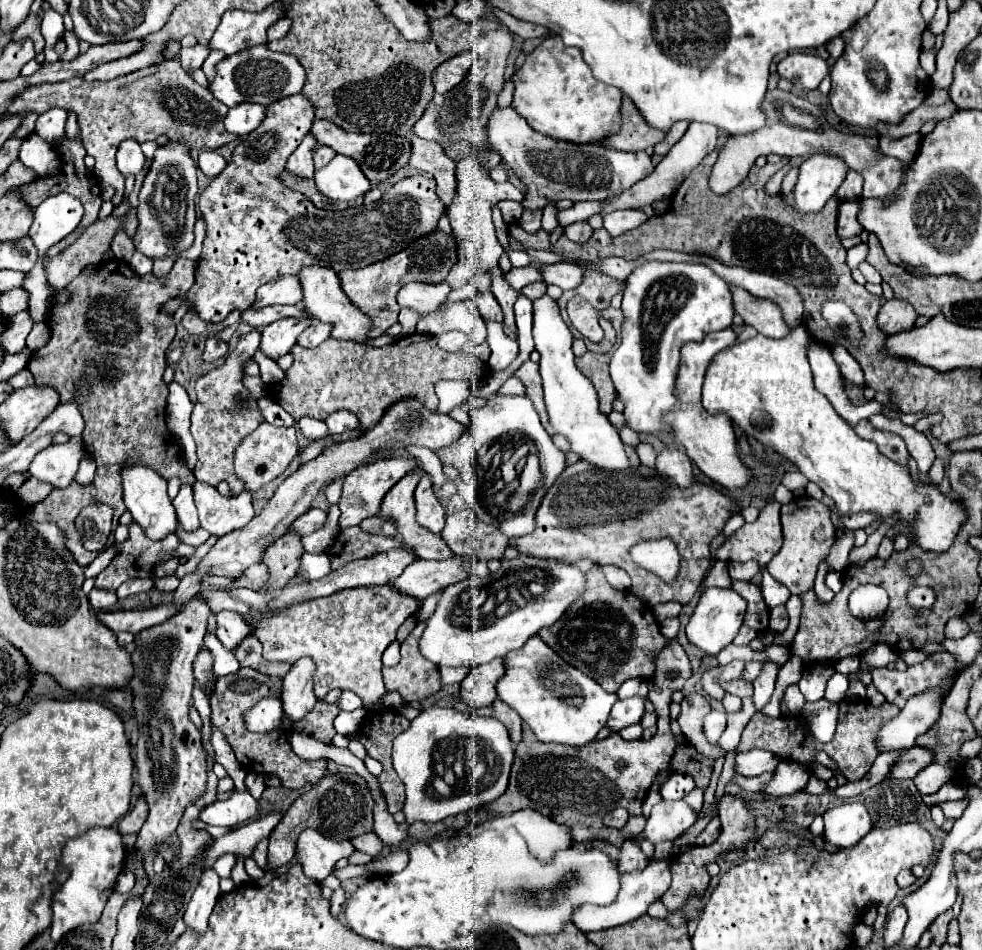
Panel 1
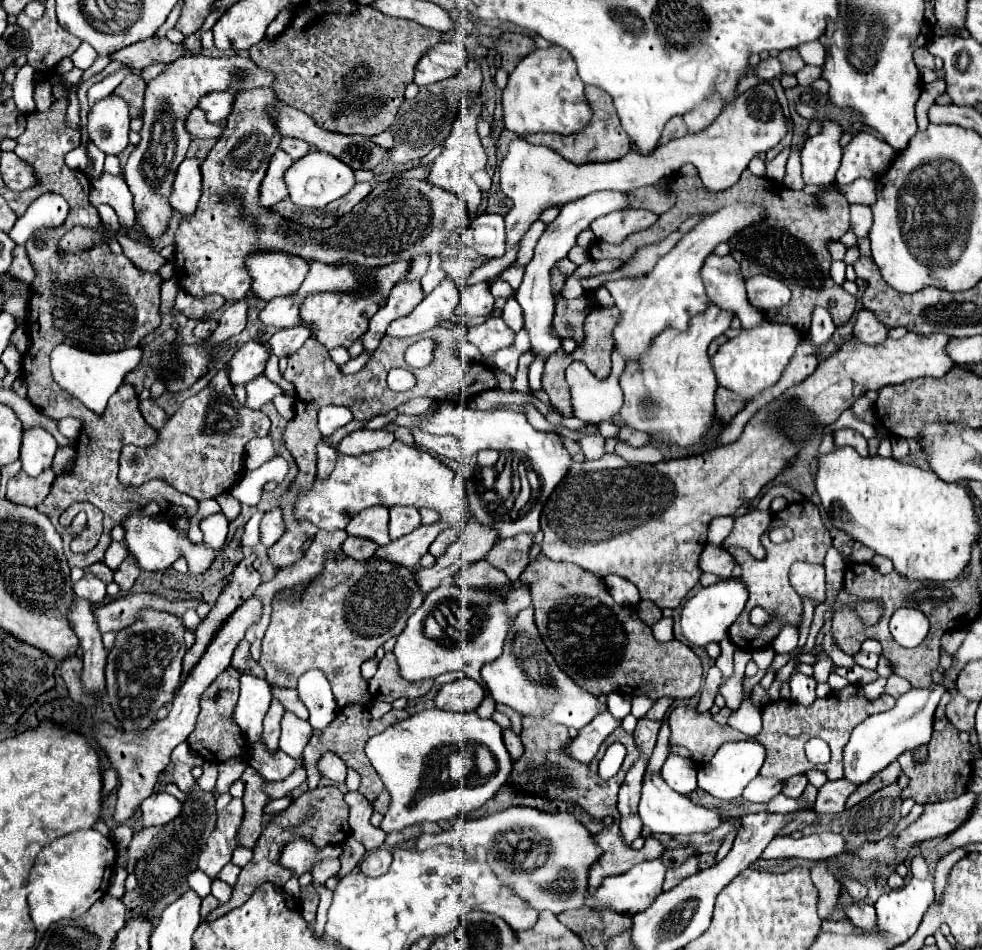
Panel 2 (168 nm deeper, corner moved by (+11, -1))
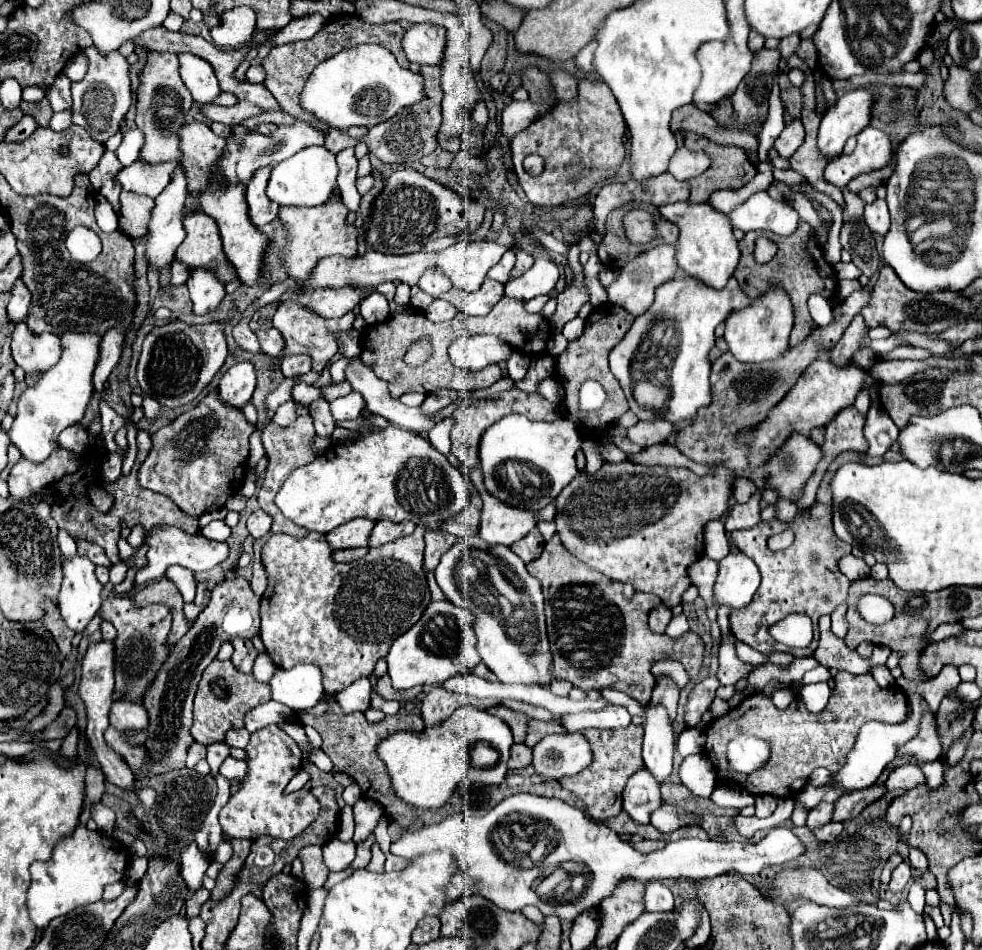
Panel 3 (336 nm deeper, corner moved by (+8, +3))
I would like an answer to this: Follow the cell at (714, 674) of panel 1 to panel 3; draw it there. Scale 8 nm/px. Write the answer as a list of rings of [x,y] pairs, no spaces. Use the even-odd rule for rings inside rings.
[[[707,677],[693,687],[683,713],[685,727],[695,727],[701,721],[701,715],[711,707],[711,701],[715,699],[717,687],[719,687],[717,677]]]

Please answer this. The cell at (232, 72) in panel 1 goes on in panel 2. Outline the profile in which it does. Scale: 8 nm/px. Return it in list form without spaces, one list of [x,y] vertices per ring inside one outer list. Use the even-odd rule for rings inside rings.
[[[232,55],[232,57],[180,57],[170,63],[170,67],[152,79],[146,89],[144,97],[144,127],[140,131],[140,143],[128,157],[124,167],[124,179],[134,195],[134,209],[136,209],[136,223],[146,231],[150,239],[158,239],[166,233],[172,207],[168,203],[168,195],[172,195],[172,179],[176,179],[178,165],[186,157],[188,151],[188,131],[184,129],[184,119],[192,107],[200,103],[206,93],[212,91],[228,91],[240,93],[248,89],[272,87],[276,83],[276,75],[272,71],[264,71],[256,67],[256,63],[248,57]]]

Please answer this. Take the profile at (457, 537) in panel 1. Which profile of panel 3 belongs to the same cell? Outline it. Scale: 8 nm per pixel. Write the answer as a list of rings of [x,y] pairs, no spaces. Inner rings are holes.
[[[427,531],[425,533],[425,569],[433,571],[445,551],[455,545],[457,537],[445,531]]]

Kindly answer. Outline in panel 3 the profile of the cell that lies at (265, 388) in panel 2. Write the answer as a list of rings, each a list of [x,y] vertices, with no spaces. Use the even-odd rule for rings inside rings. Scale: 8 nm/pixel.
[[[299,383],[293,387],[293,401],[301,403],[301,405],[309,405],[313,403],[315,399],[321,399],[323,393],[321,389],[315,389],[313,385],[307,385],[307,383]]]

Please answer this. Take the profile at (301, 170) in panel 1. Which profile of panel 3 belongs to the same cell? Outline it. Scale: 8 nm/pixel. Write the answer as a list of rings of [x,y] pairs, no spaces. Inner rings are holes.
[[[263,167],[247,183],[247,207],[249,207],[251,223],[255,223],[255,227],[263,227],[271,223],[279,211],[279,205],[267,199],[265,195],[269,173],[271,173],[271,167]]]

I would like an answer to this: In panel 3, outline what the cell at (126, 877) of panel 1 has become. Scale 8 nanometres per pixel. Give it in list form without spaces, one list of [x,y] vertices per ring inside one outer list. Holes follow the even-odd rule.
[[[139,857],[128,866],[128,878],[126,883],[128,885],[136,885],[139,879],[143,877],[147,870],[148,858]]]

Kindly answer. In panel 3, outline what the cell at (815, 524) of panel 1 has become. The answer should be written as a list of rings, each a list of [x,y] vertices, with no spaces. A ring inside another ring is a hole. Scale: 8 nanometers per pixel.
[[[819,503],[811,509],[807,509],[807,513],[803,517],[795,517],[791,523],[781,523],[777,519],[771,519],[771,521],[761,521],[747,531],[731,533],[737,549],[743,551],[747,557],[751,557],[761,571],[761,585],[759,585],[757,593],[753,595],[753,601],[749,603],[749,607],[743,607],[729,615],[731,633],[735,633],[735,637],[739,641],[747,643],[749,647],[753,647],[755,651],[759,651],[763,655],[771,655],[771,653],[789,653],[793,657],[811,657],[813,655],[813,651],[817,649],[817,641],[819,641],[819,629],[817,629],[819,617],[833,613],[833,609],[845,601],[847,589],[851,583],[837,569],[837,561],[843,555],[851,553],[851,545],[847,545],[835,537],[831,517],[833,517],[833,509],[829,505]],[[785,529],[791,529],[795,533],[793,545],[785,551],[777,551],[777,553],[769,551],[767,539]],[[791,613],[805,613],[807,617],[811,617],[813,641],[811,641],[809,649],[787,647],[769,635],[769,627],[775,625],[777,621],[785,619]]]

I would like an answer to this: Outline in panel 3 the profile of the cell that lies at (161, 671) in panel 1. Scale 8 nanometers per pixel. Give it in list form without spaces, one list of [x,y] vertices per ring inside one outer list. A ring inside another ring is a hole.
[[[107,597],[99,607],[99,615],[105,621],[111,621],[119,633],[115,647],[115,691],[123,693],[123,697],[133,703],[141,703],[145,691],[169,655],[165,641],[171,631],[171,611],[159,603],[137,609],[131,597]]]

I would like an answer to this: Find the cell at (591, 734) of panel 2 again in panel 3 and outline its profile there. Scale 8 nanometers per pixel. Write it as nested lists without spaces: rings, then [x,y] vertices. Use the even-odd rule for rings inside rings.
[[[581,733],[547,735],[533,747],[533,769],[545,779],[563,779],[591,763],[591,749]]]

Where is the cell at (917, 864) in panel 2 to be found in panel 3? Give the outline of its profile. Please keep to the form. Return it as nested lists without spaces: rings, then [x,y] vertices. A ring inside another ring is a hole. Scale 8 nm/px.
[[[917,881],[917,883],[911,885],[907,901],[909,901],[909,905],[911,905],[911,909],[915,913],[919,913],[919,915],[923,913],[923,909],[925,909],[925,889],[923,889],[923,883]]]

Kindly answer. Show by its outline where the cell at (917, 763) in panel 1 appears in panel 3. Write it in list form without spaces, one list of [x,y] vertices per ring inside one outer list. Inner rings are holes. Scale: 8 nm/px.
[[[875,785],[875,787],[867,787],[863,791],[853,791],[849,795],[843,795],[839,801],[835,801],[833,821],[853,819],[855,815],[859,815],[863,811],[863,807],[881,799],[883,793],[885,793],[885,785]]]

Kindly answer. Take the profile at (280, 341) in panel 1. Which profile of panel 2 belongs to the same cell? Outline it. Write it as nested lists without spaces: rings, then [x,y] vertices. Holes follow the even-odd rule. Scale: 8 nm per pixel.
[[[260,337],[246,341],[230,359],[228,373],[232,385],[246,385],[254,377],[262,375],[266,369],[266,361],[270,357],[268,343],[262,343]]]

